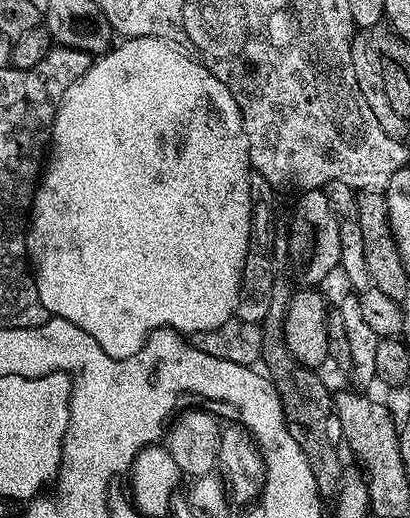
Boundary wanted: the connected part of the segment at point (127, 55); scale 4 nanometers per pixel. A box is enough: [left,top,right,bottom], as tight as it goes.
[25,38,253,358]

